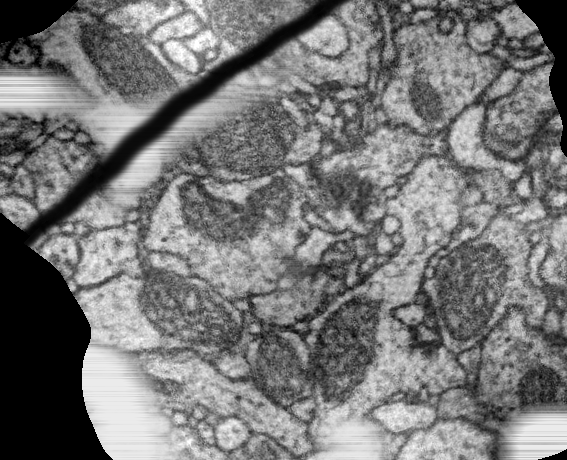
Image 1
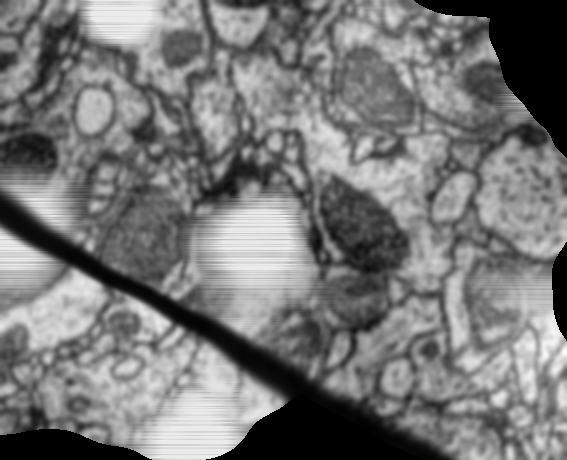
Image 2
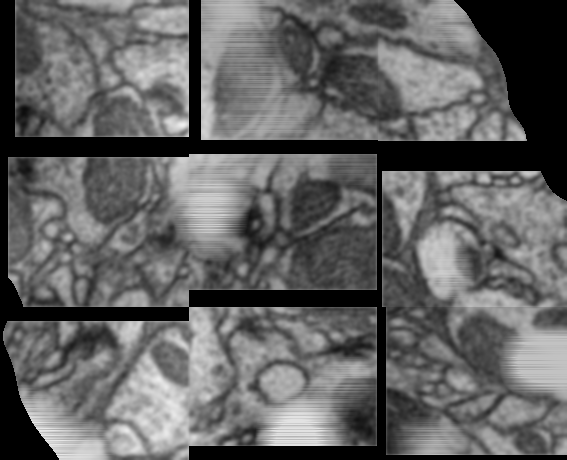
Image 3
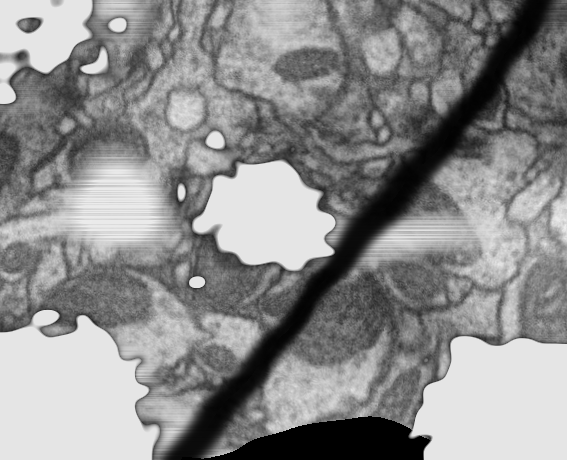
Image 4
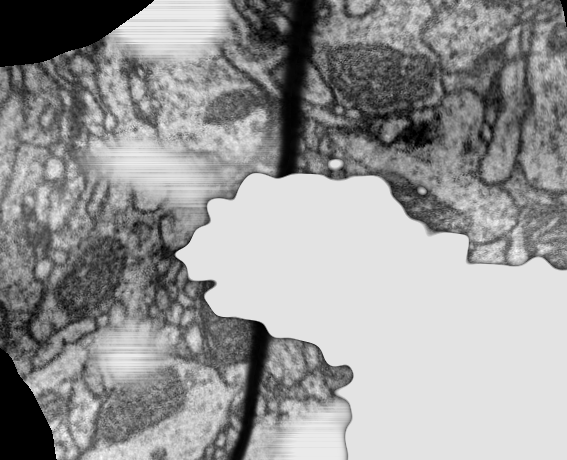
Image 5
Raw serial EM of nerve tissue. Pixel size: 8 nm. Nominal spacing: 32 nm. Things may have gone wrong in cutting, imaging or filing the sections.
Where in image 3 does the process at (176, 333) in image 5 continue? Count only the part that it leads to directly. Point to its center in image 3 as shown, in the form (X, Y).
(431, 344)

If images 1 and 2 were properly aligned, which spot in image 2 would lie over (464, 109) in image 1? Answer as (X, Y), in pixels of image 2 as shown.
(203, 11)

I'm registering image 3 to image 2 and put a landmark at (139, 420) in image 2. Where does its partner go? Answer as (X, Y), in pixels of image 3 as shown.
(538, 194)

